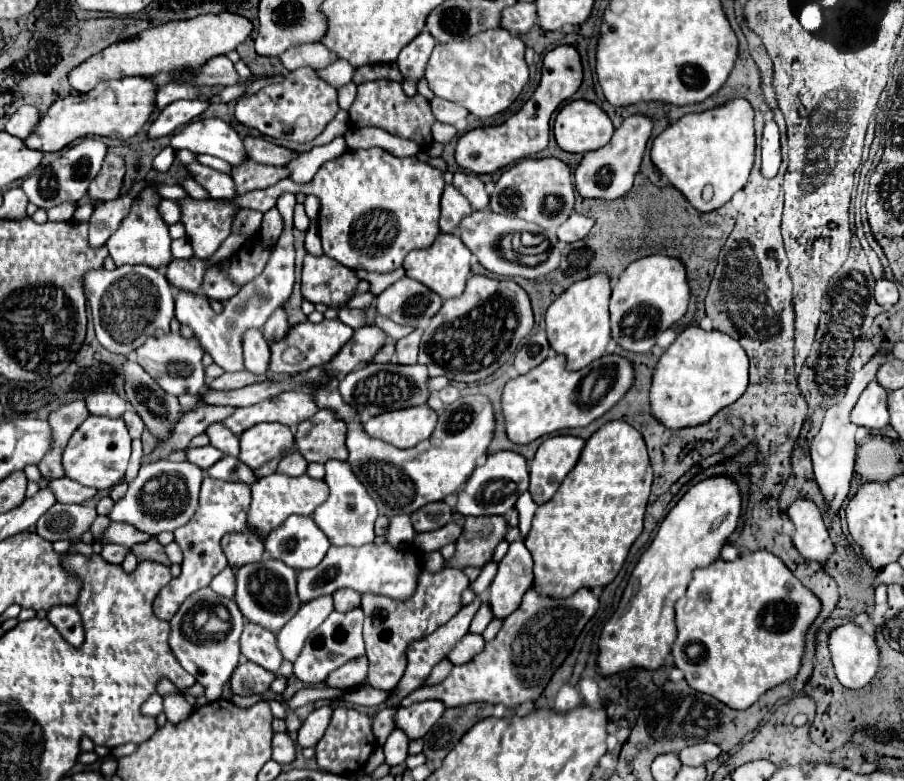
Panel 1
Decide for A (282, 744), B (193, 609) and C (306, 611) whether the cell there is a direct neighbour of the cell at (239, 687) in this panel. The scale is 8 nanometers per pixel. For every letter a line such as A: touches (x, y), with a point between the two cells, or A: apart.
A: apart
B: touches (234, 670)
C: apart

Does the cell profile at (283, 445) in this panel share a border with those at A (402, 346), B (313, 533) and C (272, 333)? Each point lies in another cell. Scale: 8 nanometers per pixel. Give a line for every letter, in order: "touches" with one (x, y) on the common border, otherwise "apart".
A: apart
B: apart
C: apart

